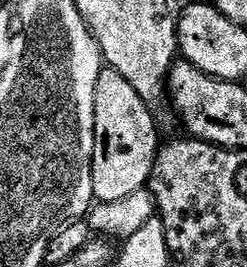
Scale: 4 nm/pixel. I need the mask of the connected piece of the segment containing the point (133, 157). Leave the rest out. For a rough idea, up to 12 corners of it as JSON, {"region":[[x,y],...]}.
{"region":[[116,71],[94,89],[88,174],[101,203],[154,175],[149,100]]}

